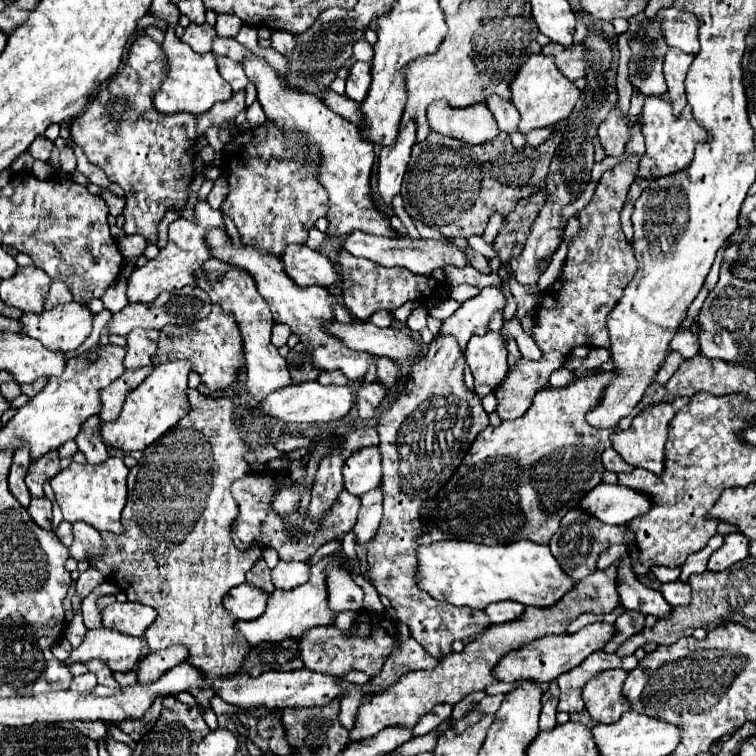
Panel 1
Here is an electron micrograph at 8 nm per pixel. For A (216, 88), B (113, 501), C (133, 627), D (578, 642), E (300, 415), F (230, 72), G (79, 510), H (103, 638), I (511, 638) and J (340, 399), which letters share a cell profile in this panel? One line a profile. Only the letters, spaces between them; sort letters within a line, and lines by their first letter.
A
B G
C
D
E J
F
H
I

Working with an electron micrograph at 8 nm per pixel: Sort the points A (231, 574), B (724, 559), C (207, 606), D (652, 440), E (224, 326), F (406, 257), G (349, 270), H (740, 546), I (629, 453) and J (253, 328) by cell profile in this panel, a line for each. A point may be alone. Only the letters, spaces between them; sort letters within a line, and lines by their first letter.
A C
B H
D I
E
F
G
J

